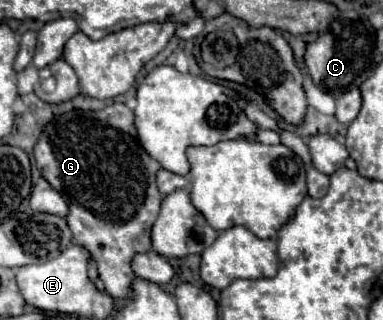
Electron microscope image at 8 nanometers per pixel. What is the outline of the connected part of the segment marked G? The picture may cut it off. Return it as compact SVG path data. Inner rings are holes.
M110 104L102 110L72 110L52 118L34 146L38 170L42 170L42 176L50 186L68 202L70 212L66 222L72 230L74 242L88 250L90 260L98 266L100 280L112 298L128 298L128 294L132 294L130 282L136 274L132 272L130 262L134 254L152 248L150 230L162 202L162 194L156 188L156 172L160 170L160 164L144 152L134 134L134 112L124 104Z

